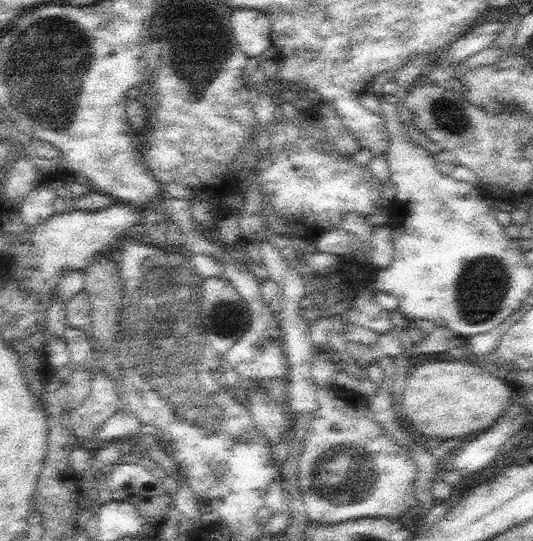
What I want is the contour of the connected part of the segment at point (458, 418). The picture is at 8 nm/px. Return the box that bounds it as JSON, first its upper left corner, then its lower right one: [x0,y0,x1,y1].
[402,359,515,441]

